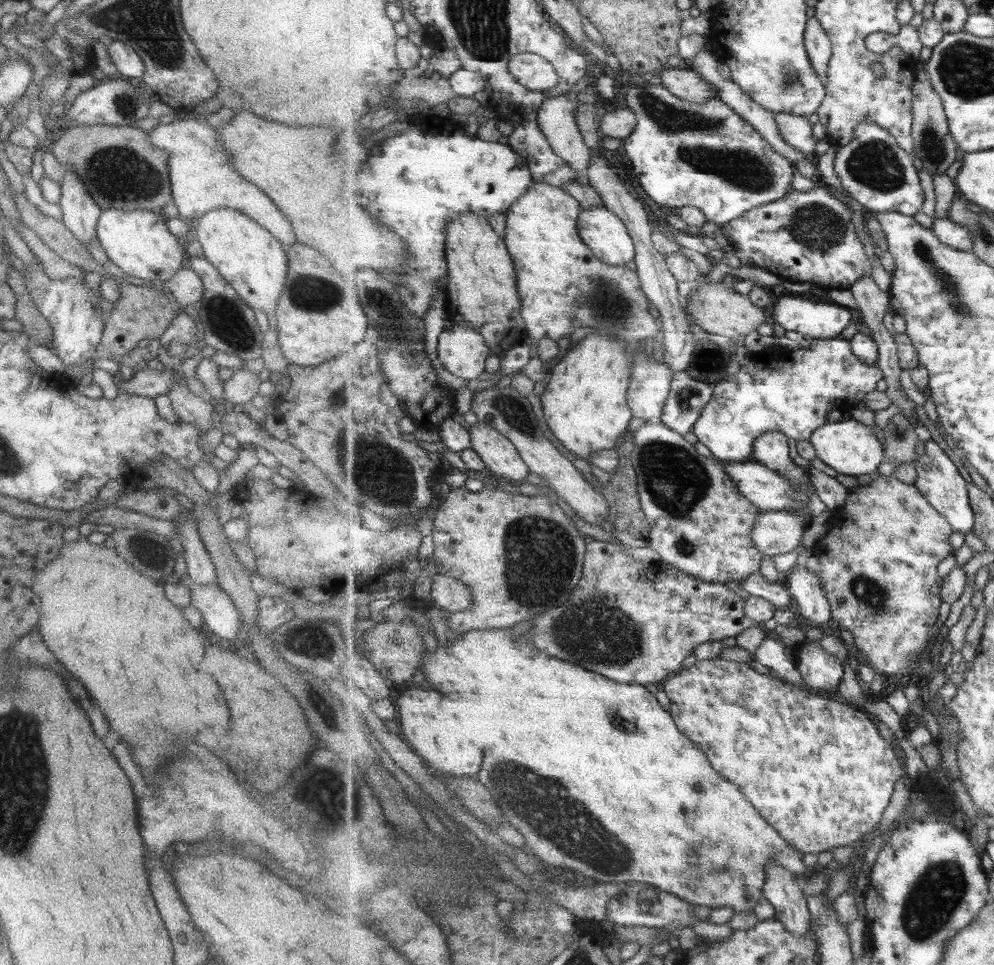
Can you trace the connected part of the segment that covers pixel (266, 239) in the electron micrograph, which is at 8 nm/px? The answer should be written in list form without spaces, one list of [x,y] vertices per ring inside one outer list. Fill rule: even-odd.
[[[216,208],[194,221],[193,236],[202,245],[208,261],[252,309],[260,309],[267,316],[275,313],[288,273],[286,247],[280,240],[258,222],[233,208]]]

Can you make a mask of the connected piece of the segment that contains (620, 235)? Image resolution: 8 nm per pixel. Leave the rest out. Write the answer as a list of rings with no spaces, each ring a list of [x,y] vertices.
[[[608,207],[583,209],[579,220],[582,238],[608,264],[626,266],[636,259],[637,248],[628,225]]]

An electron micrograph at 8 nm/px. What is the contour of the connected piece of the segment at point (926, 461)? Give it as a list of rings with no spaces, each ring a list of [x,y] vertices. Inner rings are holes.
[[[938,439],[926,444],[926,452],[916,460],[919,478],[916,485],[934,507],[953,525],[953,528],[966,535],[975,530],[977,512],[972,504],[968,479],[958,460],[948,452],[947,446]]]

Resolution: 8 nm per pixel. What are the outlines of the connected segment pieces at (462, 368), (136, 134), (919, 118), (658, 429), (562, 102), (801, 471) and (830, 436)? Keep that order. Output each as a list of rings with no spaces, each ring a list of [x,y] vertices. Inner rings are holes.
[[[463,326],[447,328],[440,336],[439,358],[452,374],[471,380],[486,373],[486,360],[492,355],[486,337]]]
[[[74,125],[48,149],[58,162],[71,168],[84,181],[102,210],[144,209],[157,212],[173,203],[169,161],[170,152],[154,145],[145,130],[126,125]]]
[[[918,70],[917,82],[914,86],[914,128],[916,140],[915,154],[923,161],[924,168],[932,175],[946,175],[952,164],[960,156],[958,141],[951,131],[949,117],[946,113],[943,97],[935,90],[929,72]]]
[[[661,418],[649,420],[646,426],[635,432],[635,449],[631,459],[638,473],[642,507],[654,528],[648,542],[660,554],[662,561],[711,583],[742,582],[760,573],[767,554],[757,546],[753,535],[763,511],[740,491],[725,462],[700,454],[692,442],[688,442],[682,433],[674,431]]]
[[[558,96],[550,98],[538,112],[538,124],[554,150],[577,171],[589,169],[593,157],[576,117],[580,104],[578,98],[572,101],[571,96]]]
[[[772,431],[760,436],[753,456],[754,460],[772,469],[778,469],[784,477],[788,477],[796,491],[806,491],[806,486],[802,490],[802,485],[810,485],[813,482],[808,468],[802,468],[792,460],[790,437],[782,431]]]
[[[849,416],[841,421],[826,423],[814,433],[811,441],[818,450],[819,458],[842,474],[874,476],[880,472],[882,464],[887,460],[884,444],[876,436],[874,428]]]

